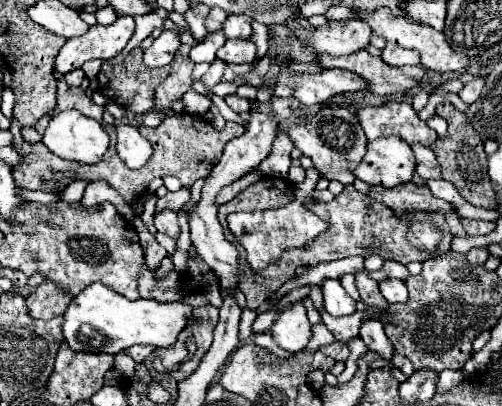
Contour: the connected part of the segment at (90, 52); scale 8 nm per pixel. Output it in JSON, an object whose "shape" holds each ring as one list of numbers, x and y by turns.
{"shape":[[120,16,110,26,90,26,90,30,82,36,66,40,66,44,60,48,54,68,60,74,68,74,76,68,80,68,88,60,108,60,122,52,122,48,128,44,128,40,134,34,134,20,132,16]]}

